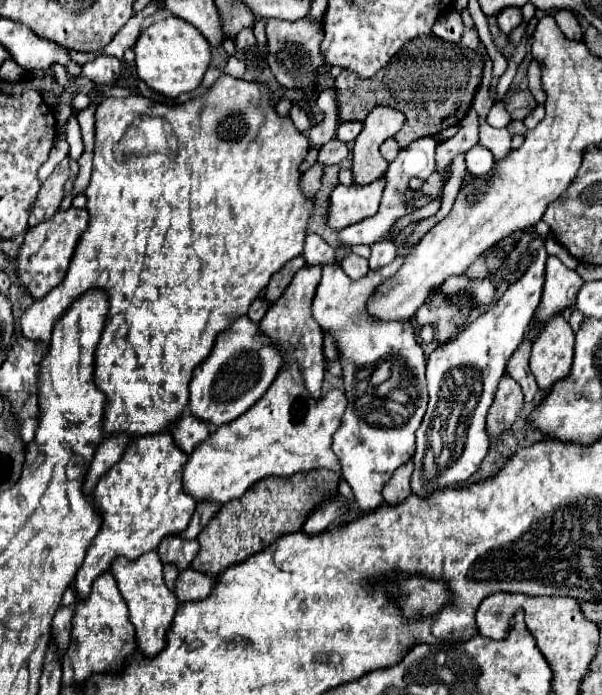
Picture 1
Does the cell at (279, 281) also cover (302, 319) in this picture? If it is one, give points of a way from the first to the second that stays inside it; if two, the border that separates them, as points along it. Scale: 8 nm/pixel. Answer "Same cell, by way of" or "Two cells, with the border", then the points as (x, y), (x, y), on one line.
Two cells, with the border (271, 303), (280, 298), (282, 292), (292, 281), (294, 274), (306, 265)

